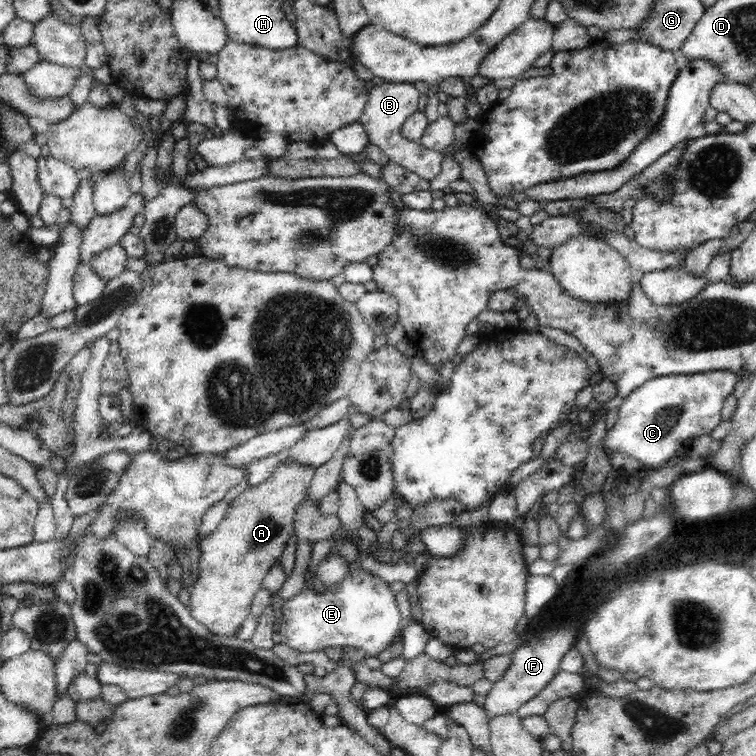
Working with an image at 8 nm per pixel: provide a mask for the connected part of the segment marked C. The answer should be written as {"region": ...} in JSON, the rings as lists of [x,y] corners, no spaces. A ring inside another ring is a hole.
{"region":[[[731,370],[652,376],[617,404],[619,417],[607,431],[602,448],[636,458],[645,470],[658,470],[672,456],[687,452],[693,439],[710,435],[723,421],[720,413],[724,401],[734,392],[738,380],[739,376]]]}

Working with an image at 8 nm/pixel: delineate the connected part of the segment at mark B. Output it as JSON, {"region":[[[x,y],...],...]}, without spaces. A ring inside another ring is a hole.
{"region":[[[385,81],[382,85],[371,86],[366,106],[358,121],[364,125],[370,143],[384,151],[390,161],[429,181],[440,174],[443,160],[441,151],[430,150],[420,144],[413,144],[404,138],[400,132],[401,124],[411,114],[418,111],[418,98],[420,98],[420,92],[414,83]]]}

